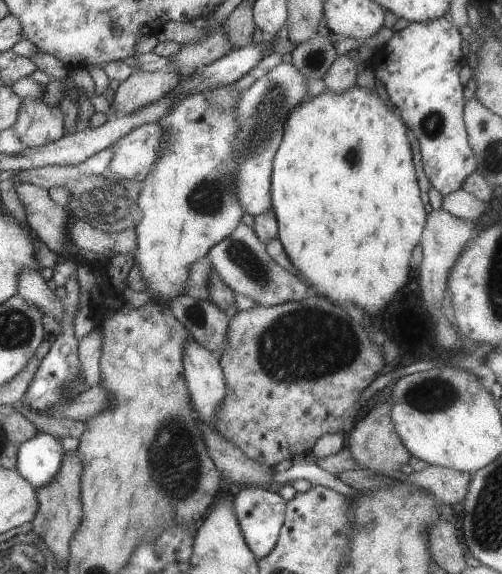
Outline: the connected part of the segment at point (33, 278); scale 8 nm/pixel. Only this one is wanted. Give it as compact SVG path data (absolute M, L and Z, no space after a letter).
M22 269L18 279L18 294L28 303L41 308L41 311L55 321L62 321L64 317L64 299L48 288L46 280L40 276L40 269Z

